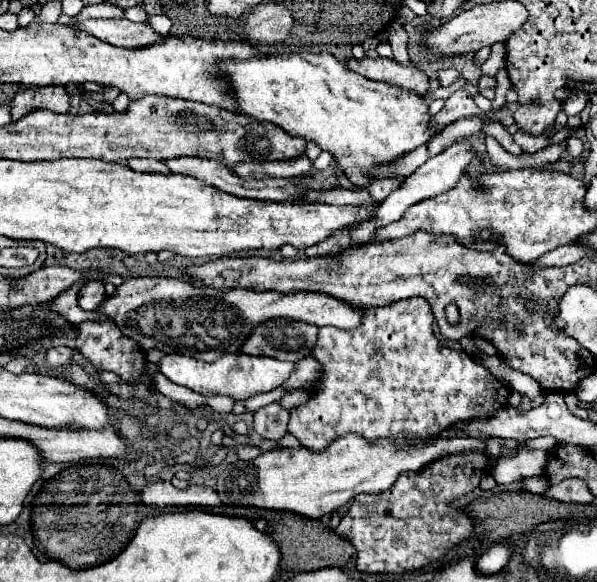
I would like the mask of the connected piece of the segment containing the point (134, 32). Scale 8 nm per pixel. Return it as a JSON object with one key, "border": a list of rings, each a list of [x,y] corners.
{"border":[[[83,19],[71,21],[69,27],[117,47],[143,47],[161,39],[147,23],[131,23],[129,19]]]}

